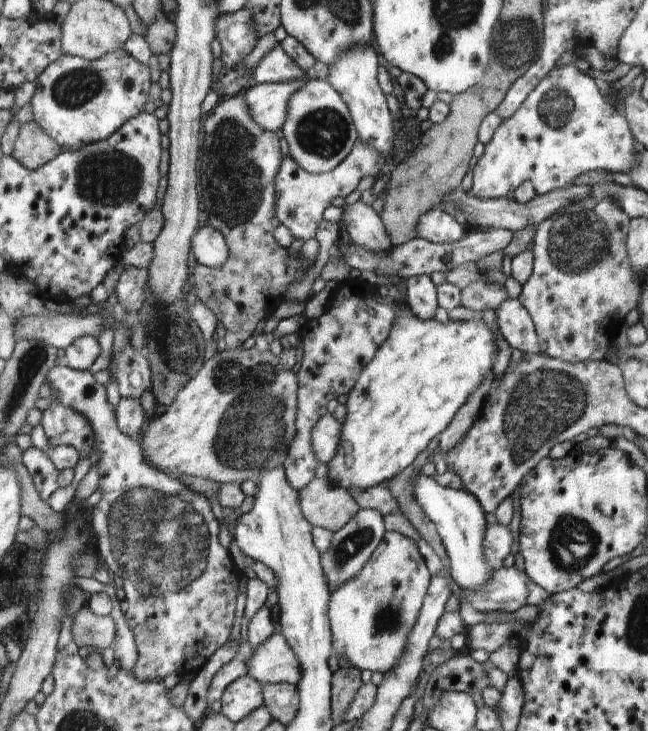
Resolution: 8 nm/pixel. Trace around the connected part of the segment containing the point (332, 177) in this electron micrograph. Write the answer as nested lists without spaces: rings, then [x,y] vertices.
[[[357,138],[356,146],[352,148],[348,158],[327,173],[310,174],[302,170],[290,155],[287,156],[282,160],[282,166],[276,176],[276,216],[279,224],[284,224],[295,239],[306,242],[314,238],[318,224],[323,219],[323,212],[332,204],[332,200],[338,196],[346,198],[350,192],[356,190],[364,176],[378,178],[384,163],[384,156],[378,150],[364,144],[360,138]]]

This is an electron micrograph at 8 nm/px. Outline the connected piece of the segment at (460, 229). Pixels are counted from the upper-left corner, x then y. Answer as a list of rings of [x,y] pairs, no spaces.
[[[441,206],[425,212],[418,224],[417,236],[433,243],[452,243],[464,238],[467,227],[458,223],[456,217],[448,214]]]

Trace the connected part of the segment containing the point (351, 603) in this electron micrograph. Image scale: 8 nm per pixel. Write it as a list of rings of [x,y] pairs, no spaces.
[[[386,531],[376,550],[364,564],[360,574],[348,582],[344,582],[334,591],[330,600],[330,620],[333,623],[334,652],[346,658],[353,667],[370,672],[392,672],[400,662],[408,646],[408,636],[414,624],[420,618],[421,607],[428,597],[429,587],[432,585],[432,573],[421,555],[417,542],[410,540],[401,532]]]

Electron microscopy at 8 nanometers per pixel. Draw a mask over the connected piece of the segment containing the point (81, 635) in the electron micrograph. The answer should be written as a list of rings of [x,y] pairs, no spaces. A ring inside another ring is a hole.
[[[87,606],[80,610],[74,624],[74,638],[80,646],[101,652],[114,644],[116,640],[116,624],[108,615],[95,615]]]

